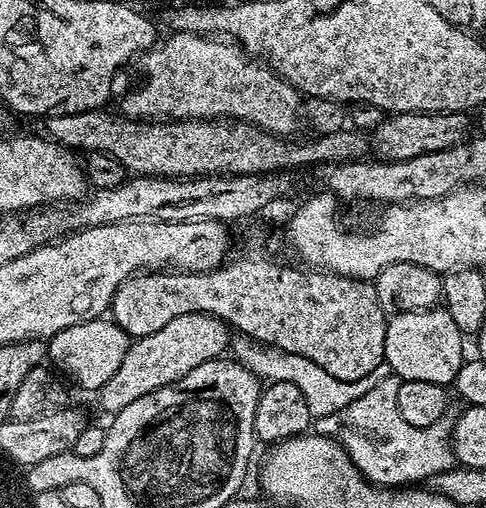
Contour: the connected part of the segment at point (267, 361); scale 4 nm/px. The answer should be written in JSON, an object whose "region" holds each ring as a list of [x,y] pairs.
{"region":[[[236,338],[233,343],[233,351],[234,347],[233,355],[237,362],[245,365],[248,371],[254,375],[258,375],[260,380],[273,383],[289,381],[293,385],[297,385],[297,389],[301,389],[305,402],[309,405],[309,413],[313,417],[337,413],[350,402],[361,397],[367,390],[373,389],[389,375],[386,362],[381,362],[377,365],[377,369],[373,369],[373,373],[369,373],[364,379],[350,383],[341,381],[337,377],[329,377],[329,373],[325,373],[325,369],[321,369],[321,365],[313,365],[313,361],[309,361],[309,357],[297,357],[297,353],[285,353],[279,347],[269,347],[266,343],[259,343],[256,339]]]}

